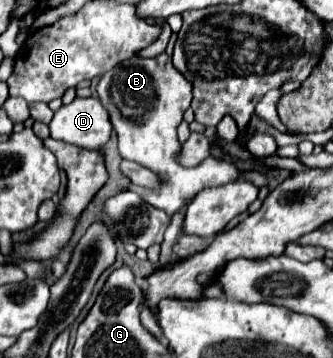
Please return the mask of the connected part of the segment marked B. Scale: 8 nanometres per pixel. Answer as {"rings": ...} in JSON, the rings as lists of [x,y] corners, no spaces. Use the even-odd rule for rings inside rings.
{"rings":[[[162,53],[154,59],[132,57],[106,71],[96,85],[96,91],[102,105],[110,113],[110,121],[118,135],[120,155],[128,161],[142,163],[164,177],[164,185],[160,189],[134,189],[154,207],[172,215],[202,189],[236,179],[238,167],[214,157],[208,157],[208,165],[206,159],[200,163],[200,173],[194,173],[194,169],[184,169],[176,163],[176,153],[180,151],[176,127],[182,123],[184,111],[192,103],[192,83],[172,65],[170,55]]]}

